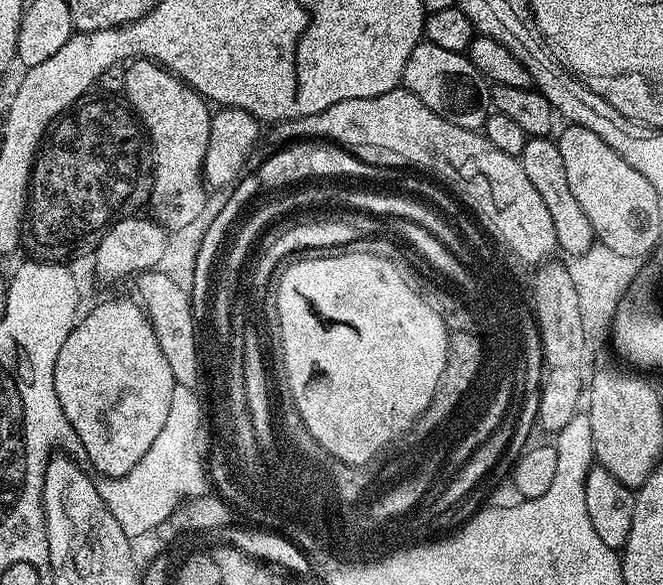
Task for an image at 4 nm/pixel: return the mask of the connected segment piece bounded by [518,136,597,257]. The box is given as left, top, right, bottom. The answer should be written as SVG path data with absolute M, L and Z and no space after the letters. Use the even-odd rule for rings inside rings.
M533 136L526 142L526 150L518 158L522 170L526 170L526 178L538 190L542 203L546 206L551 220L554 221L554 234L561 253L566 252L569 257L580 255L597 243L594 226L590 226L590 218L582 210L582 205L574 199L570 190L570 181L566 179L566 169L562 163L562 154L558 154L555 139L548 136Z

